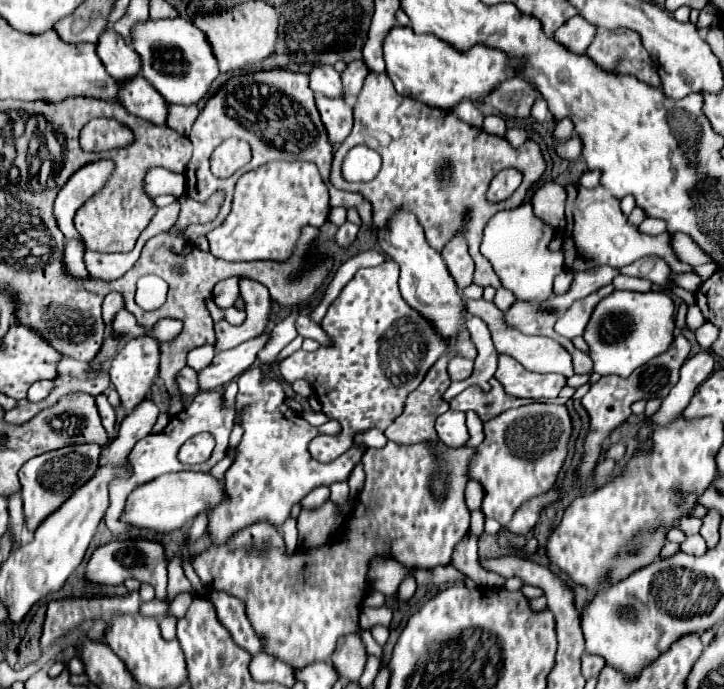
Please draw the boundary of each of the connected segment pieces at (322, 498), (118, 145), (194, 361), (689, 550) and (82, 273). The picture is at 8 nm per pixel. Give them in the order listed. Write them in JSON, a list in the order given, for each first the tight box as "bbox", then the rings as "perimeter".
[{"bbox":[301,486,329,509],"perimeter":[[[320,486],[317,489],[313,489],[307,497],[303,497],[301,499],[301,505],[303,505],[303,509],[315,509],[315,507],[320,507],[321,503],[325,503],[329,499],[329,487]]]},{"bbox":[81,117,135,153],"perimeter":[[[107,117],[91,119],[81,129],[81,149],[87,153],[125,149],[133,141],[135,141],[135,135],[127,125]]]},{"bbox":[187,345,215,371],"perimeter":[[[203,345],[203,347],[197,347],[193,349],[189,355],[187,355],[187,365],[191,365],[195,371],[201,371],[203,367],[207,367],[213,359],[215,351],[213,351],[213,345]]]},{"bbox":[679,535,707,557],"perimeter":[[[693,535],[693,537],[687,537],[687,539],[685,539],[685,543],[679,547],[679,551],[687,553],[687,555],[701,557],[701,555],[707,551],[707,547],[705,547],[705,541],[703,541],[701,535]]]},{"bbox":[63,239,89,281],"perimeter":[[[65,239],[65,251],[63,251],[65,269],[71,277],[81,281],[89,277],[89,271],[83,261],[83,253],[85,253],[85,245],[81,239]]]}]

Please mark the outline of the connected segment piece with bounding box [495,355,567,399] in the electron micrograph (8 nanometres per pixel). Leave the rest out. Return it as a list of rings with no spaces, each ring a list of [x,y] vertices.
[[[499,355],[499,367],[495,371],[495,379],[505,387],[509,395],[529,399],[557,397],[559,391],[567,385],[567,379],[563,375],[531,373],[509,355]]]

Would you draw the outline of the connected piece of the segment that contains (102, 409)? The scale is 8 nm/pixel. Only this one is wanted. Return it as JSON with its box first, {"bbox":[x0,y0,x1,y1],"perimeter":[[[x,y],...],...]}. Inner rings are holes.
{"bbox":[95,394,115,439],"perimeter":[[[104,394],[97,396],[95,398],[95,403],[97,403],[99,415],[101,415],[103,427],[105,427],[105,431],[109,433],[109,439],[113,439],[113,437],[115,437],[115,409],[113,409]]]}

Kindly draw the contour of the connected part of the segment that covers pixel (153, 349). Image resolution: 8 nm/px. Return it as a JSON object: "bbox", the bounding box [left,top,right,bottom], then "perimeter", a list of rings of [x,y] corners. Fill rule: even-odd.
{"bbox":[109,337,157,411],"perimeter":[[[133,337],[129,339],[111,361],[109,377],[115,385],[123,409],[131,411],[137,403],[141,403],[157,375],[157,341],[151,337]]]}

